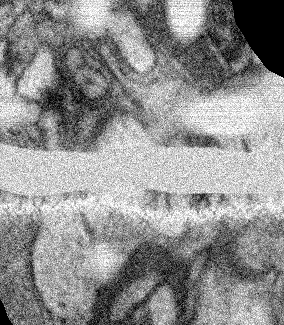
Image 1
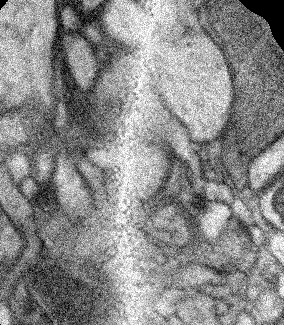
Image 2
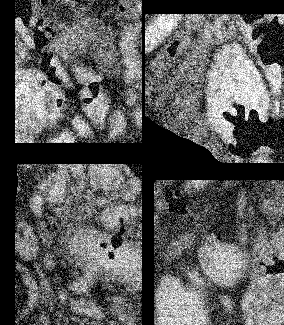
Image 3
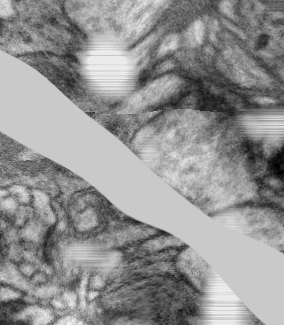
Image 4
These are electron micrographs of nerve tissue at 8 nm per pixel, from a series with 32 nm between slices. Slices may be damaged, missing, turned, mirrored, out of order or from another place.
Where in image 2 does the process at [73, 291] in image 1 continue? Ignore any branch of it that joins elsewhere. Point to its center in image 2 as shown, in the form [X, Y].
[197, 79]

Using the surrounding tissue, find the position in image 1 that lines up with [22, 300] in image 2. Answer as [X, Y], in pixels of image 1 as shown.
[237, 61]

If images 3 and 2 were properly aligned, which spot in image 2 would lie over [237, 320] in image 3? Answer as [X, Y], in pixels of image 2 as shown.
[58, 3]

